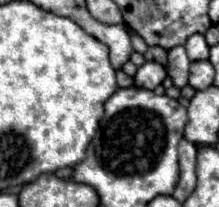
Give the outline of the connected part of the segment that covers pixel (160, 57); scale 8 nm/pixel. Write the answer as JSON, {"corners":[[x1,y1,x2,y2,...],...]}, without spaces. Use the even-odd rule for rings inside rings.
{"corners":[[148,47,146,55,144,55,148,61,156,61,160,65,168,65,168,53,162,49,162,47]]}

